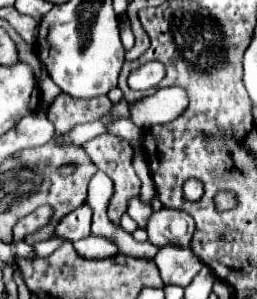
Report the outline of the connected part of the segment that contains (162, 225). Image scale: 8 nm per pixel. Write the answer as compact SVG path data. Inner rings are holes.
M160 208L160 210L156 210L156 212L150 214L148 224L146 224L146 232L148 232L148 240L154 246L178 244L182 248L188 248L190 240L192 240L192 234L194 234L194 220L192 220L192 216L188 216L182 210ZM174 220L184 220L186 222L186 230L182 234L176 234L172 230L172 222Z

